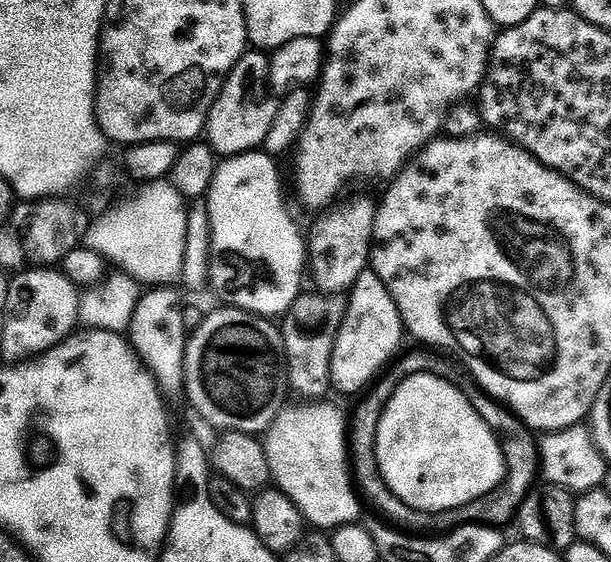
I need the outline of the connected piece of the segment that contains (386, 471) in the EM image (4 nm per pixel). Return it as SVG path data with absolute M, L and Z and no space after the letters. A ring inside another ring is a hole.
M430 374L412 375L408 379L402 380L398 385L398 389L390 397L390 401L380 418L378 433L376 434L374 458L376 460L379 478L384 478L385 485L392 490L389 492L395 498L401 499L408 507L413 507L419 511L449 511L455 507L461 507L478 497L482 497L486 493L495 491L496 486L504 479L504 458L502 457L502 449L496 439L495 433L489 429L486 421L482 421L482 417L478 417L474 405L470 405L470 401L466 401L466 397L459 389L454 385L450 385L445 379L440 379L436 375Z

